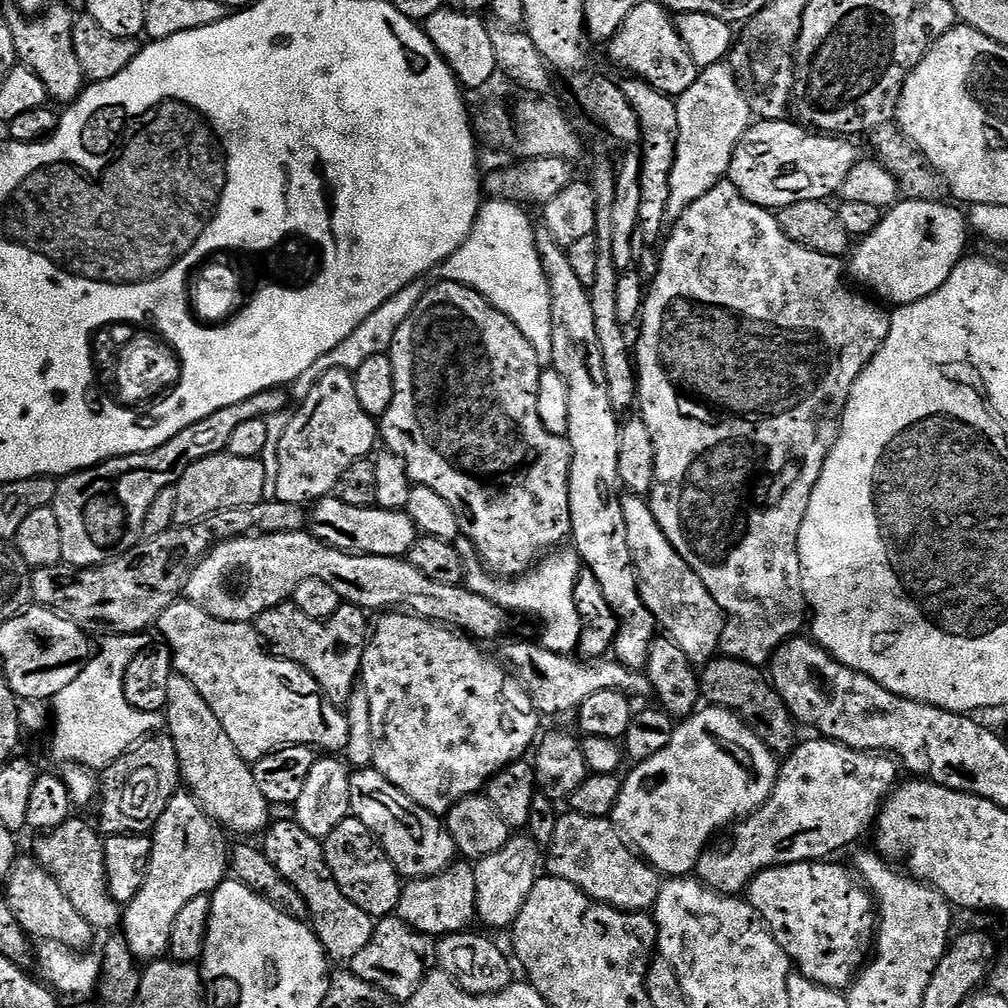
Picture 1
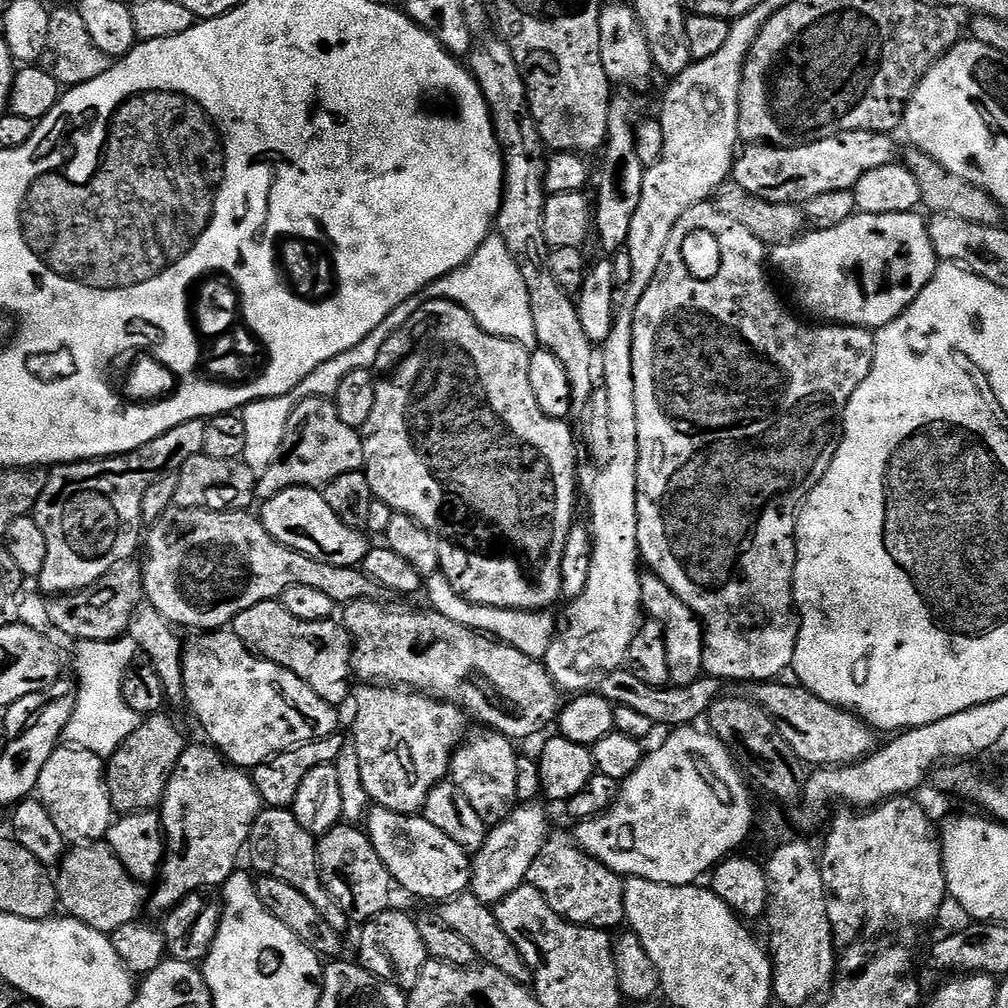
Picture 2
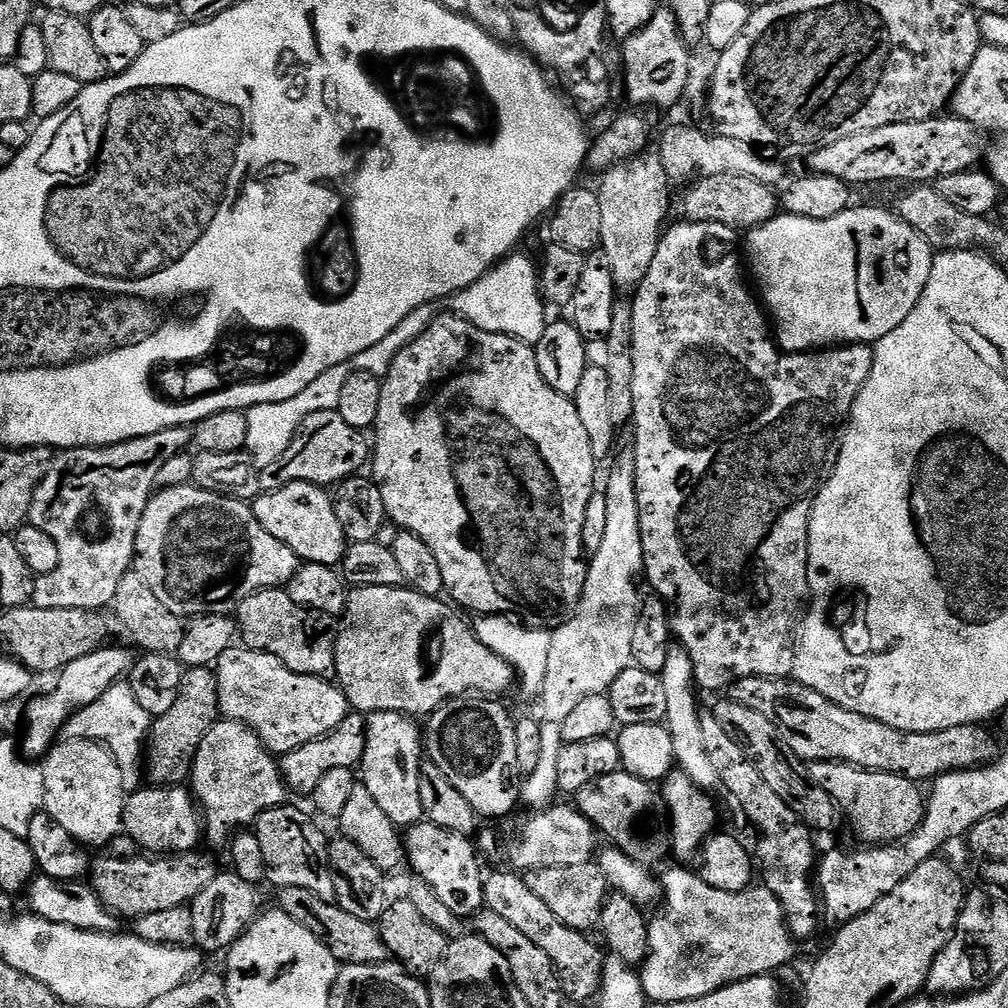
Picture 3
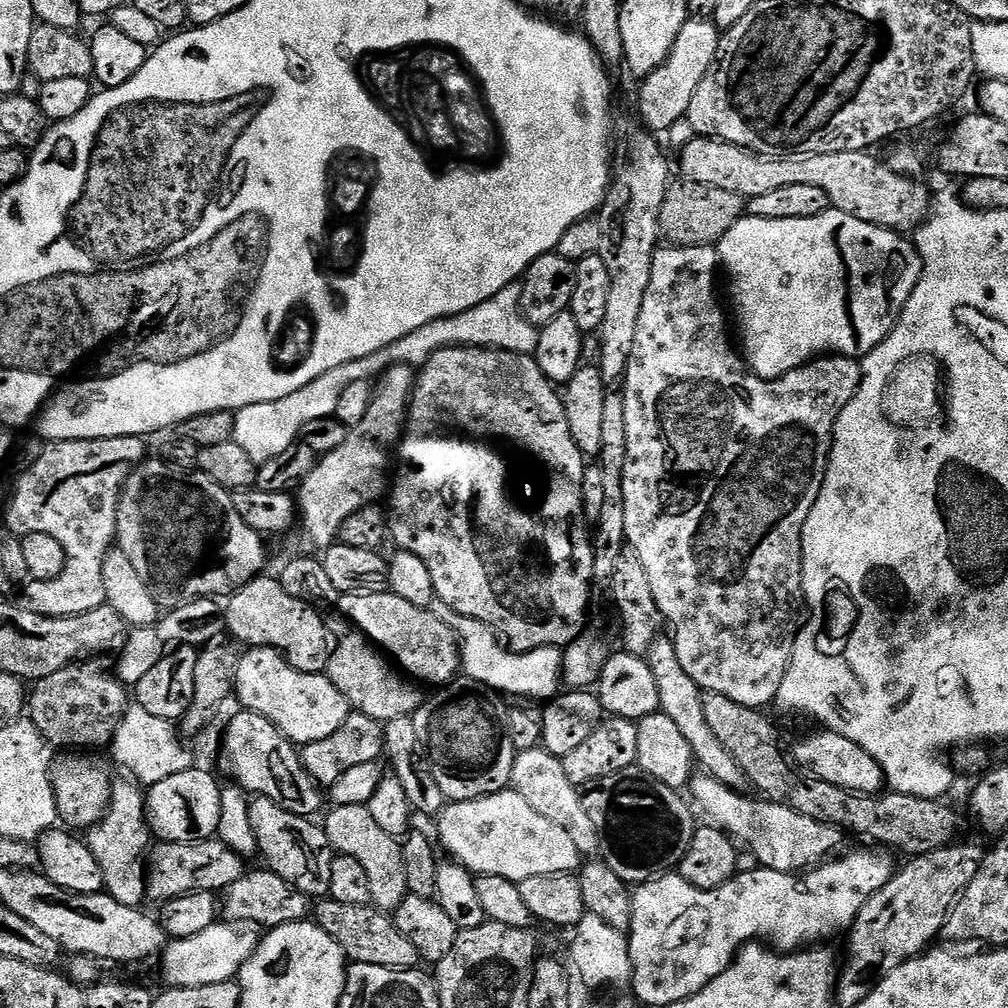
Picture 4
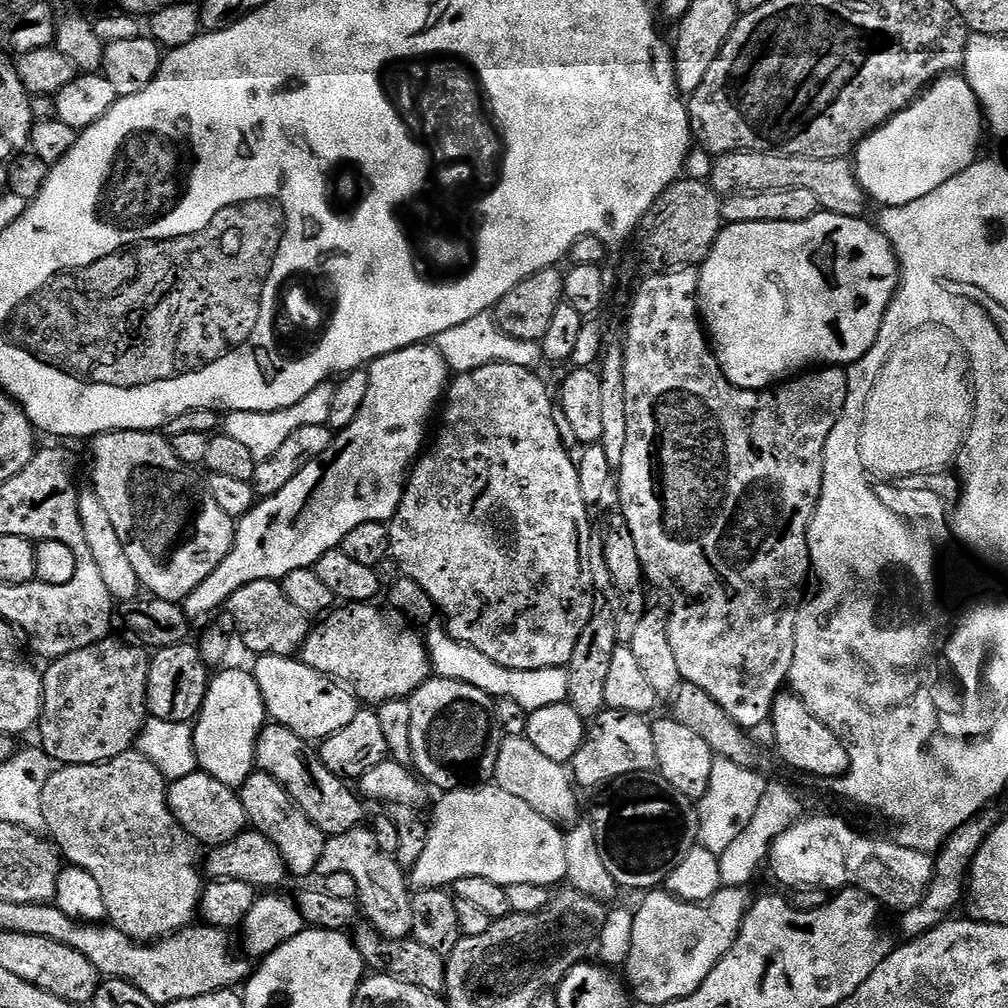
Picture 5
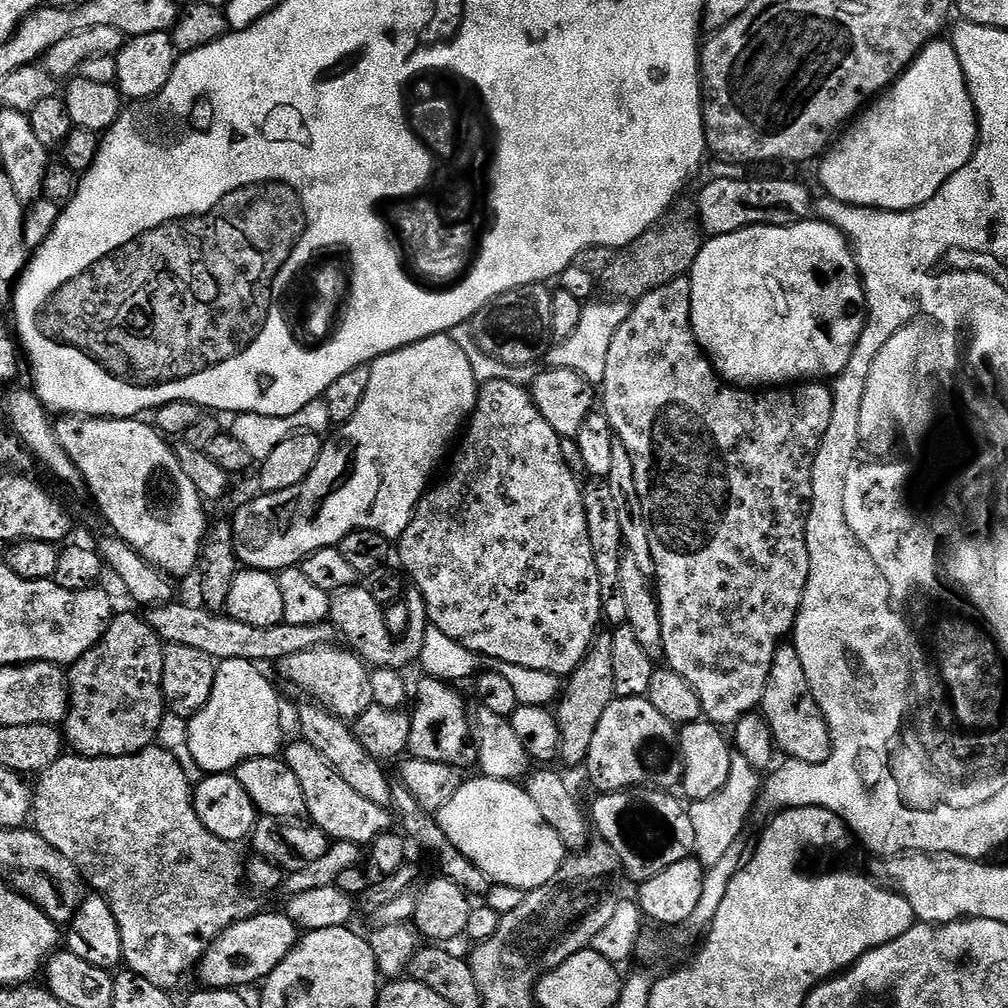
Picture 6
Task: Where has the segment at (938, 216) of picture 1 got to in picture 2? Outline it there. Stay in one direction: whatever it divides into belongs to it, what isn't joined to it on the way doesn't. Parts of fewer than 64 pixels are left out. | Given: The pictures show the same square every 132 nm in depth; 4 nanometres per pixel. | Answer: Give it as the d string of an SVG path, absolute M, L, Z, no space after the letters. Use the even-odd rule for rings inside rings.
M857 211L856 215L846 218L846 222L838 222L838 226L830 226L829 228L817 227L816 232L811 230L805 231L794 240L788 241L786 244L775 245L774 260L780 263L780 268L786 275L792 279L792 284L796 287L796 292L800 295L800 300L813 312L813 317L823 318L825 321L834 324L853 324L856 328L870 328L879 330L885 328L890 322L894 322L909 306L914 302L914 298L918 298L918 294L922 294L922 290L930 282L930 278L938 267L938 253L934 243L933 233L928 233L928 224L920 217L919 211L915 212L862 212Z

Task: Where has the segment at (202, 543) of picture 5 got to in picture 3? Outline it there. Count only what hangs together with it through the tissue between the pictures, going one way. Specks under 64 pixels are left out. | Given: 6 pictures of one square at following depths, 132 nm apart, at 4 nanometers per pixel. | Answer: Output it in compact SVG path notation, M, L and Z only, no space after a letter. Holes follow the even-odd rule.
M187 483L177 488L161 487L147 497L136 531L134 570L144 579L146 586L154 590L158 602L162 602L166 610L181 618L228 616L235 613L237 606L250 598L250 594L261 592L263 588L287 585L288 580L294 578L302 563L300 557L286 546L286 542L278 542L274 534L262 527L262 522L254 518L251 503Z

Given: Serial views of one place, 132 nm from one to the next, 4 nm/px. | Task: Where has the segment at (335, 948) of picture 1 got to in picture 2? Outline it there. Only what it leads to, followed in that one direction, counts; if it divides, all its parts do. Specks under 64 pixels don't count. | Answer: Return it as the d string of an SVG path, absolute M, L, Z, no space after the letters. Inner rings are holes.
M265 807L256 820L254 829L254 848L269 864L271 875L294 885L298 890L308 893L313 900L323 902L330 893L318 871L318 842L308 826L295 816L288 808Z

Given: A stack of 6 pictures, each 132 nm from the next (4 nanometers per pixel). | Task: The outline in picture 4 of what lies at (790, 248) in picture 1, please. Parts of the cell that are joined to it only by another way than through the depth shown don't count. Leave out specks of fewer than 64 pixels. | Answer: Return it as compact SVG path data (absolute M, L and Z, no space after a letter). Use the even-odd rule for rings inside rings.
M679 245L679 246L664 246L664 247L661 247L661 248L660 248L660 249L659 249L659 250L658 250L658 251L657 251L657 252L656 252L656 253L655 253L655 254L654 254L654 262L652 262L652 263L651 263L651 270L650 270L650 283L649 283L649 289L647 289L647 290L646 290L646 295L645 295L645 301L643 301L643 302L642 302L642 309L641 309L641 313L640 313L640 314L638 314L638 325L637 325L637 332L636 332L636 333L635 333L635 334L634 334L634 350L633 350L633 351L632 351L632 353L631 353L631 354L630 354L630 362L629 362L629 363L628 363L628 371L627 371L627 372L625 372L625 373L624 373L624 378L623 378L623 381L622 381L622 395L623 395L623 397L624 397L624 405L625 405L625 406L626 406L626 466L625 466L625 467L624 467L624 477L623 477L623 478L622 478L622 498L623 498L623 499L624 499L624 505L625 505L625 506L626 506L626 544L627 544L627 547L630 547L630 548L633 548L633 549L634 549L634 550L638 550L638 558L639 558L639 559L640 559L640 561L641 561L641 562L642 562L642 566L643 566L643 568L644 568L644 569L645 569L645 570L646 570L646 574L647 574L647 576L648 576L648 577L650 577L650 590L654 590L654 602L658 602L658 610L659 610L659 611L660 611L660 613L661 613L661 614L663 614L663 615L664 615L664 619L665 619L665 621L667 621L667 623L668 623L668 624L669 624L669 625L670 625L670 628L671 628L671 624L672 624L672 628L673 628L673 630L674 630L674 631L676 631L676 636L675 636L675 635L674 635L674 643L675 643L675 645L676 645L676 649L677 649L677 650L678 650L678 662L682 662L682 670L686 670L686 674L690 674L690 678L694 678L694 682L695 682L695 683L696 683L696 685L698 685L698 686L699 686L699 688L701 688L701 689L702 689L702 690L703 690L703 691L704 691L704 692L705 692L705 693L709 693L709 692L713 692L713 693L714 693L714 694L722 694L722 695L723 695L723 696L725 696L725 697L726 697L726 698L730 698L730 699L731 699L731 700L733 700L733 701L734 701L734 702L738 702L738 703L739 703L739 704L741 704L741 705L742 705L742 706L746 706L746 707L747 707L747 708L755 708L755 709L757 709L757 710L764 710L764 709L767 709L767 707L766 707L766 706L767 706L767 704L768 704L768 703L769 703L769 704L770 704L770 705L771 705L771 704L772 704L772 703L773 703L773 701L775 701L775 699L776 699L776 695L777 695L777 694L778 694L778 690L779 690L779 689L780 689L780 687L781 687L781 686L782 686L782 678L783 678L783 677L784 677L784 675L785 675L785 674L786 674L786 670L787 670L787 669L788 669L788 667L790 667L790 665L792 665L792 651L793 651L793 650L794 650L794 642L795 642L795 641L796 641L796 637L797 637L797 636L799 636L799 635L801 635L801 632L802 632L802 617L803 617L803 616L804 616L804 615L805 615L805 612L806 612L806 601L805 601L805 598L804 598L804 555L803 555L803 554L802 554L802 534L803 534L803 533L804 533L804 527L805 527L805 526L806 526L806 518L810 518L810 510L811 510L811 509L812 509L812 507L813 507L813 506L814 506L814 502L818 502L818 494L819 494L819 493L820 493L820 491L821 491L821 490L822 490L822 482L823 482L823 481L824 481L824 479L825 479L825 478L826 478L826 470L827 470L827 469L828 469L828 459L829 459L829 458L830 458L830 454L831 454L831 453L832 453L832 438L833 438L833 435L834 435L834 433L835 433L835 431L836 431L836 419L838 419L838 417L840 417L840 415L841 415L841 414L842 414L842 410L843 410L843 409L844 409L844 407L845 407L845 406L847 406L847 404L848 404L848 403L849 403L849 402L850 402L850 398L854 398L854 394L855 394L855 393L856 393L856 391L857 391L857 390L858 390L858 386L859 386L859 385L860 385L860 378L861 378L861 375L862 375L862 364L861 364L861 361L860 361L860 360L859 360L859 359L856 359L856 358L853 358L853 357L850 357L850 356L838 356L838 355L835 355L835 354L828 354L828 355L825 355L825 356L824 356L824 357L823 357L823 358L817 358L817 359L815 359L815 360L810 360L810 361L808 361L808 363L807 363L807 364L803 364L803 365L802 365L802 366L801 366L801 368L795 368L795 369L794 369L794 370L790 370L790 371L789 371L789 372L787 372L787 374L785 374L785 376L780 376L780 377L778 377L778 378L777 378L777 380L763 380L763 378L761 378L761 377L760 377L760 376L757 376L757 375L756 375L756 373L755 373L755 372L753 372L753 371L751 371L751 370L750 370L750 369L749 369L749 367L748 367L748 365L747 365L747 363L746 363L746 361L745 361L745 359L744 359L744 357L743 357L743 355L741 355L741 353L740 353L740 352L739 352L739 351L738 351L738 348L737 348L737 345L736 345L736 348L735 348L735 346L734 346L734 345L732 345L732 340L731 340L731 338L730 338L730 337L728 337L728 320L727 320L727 318L726 318L726 317L724 317L724 308L723 308L723 306L722 306L722 305L720 305L720 304L719 304L719 302L718 302L718 301L716 301L716 288L715 288L715 286L716 286L716 284L715 284L715 282L716 282L716 268L717 268L717 272L718 272L718 269L719 269L719 266L720 266L720 263L719 263L719 251L718 251L718 250L717 250L717 249L716 249L716 248L715 248L715 247L714 247L714 246L713 246L713 245L696 245L696 246L694 246L694 247L686 247L686 246L684 246L684 245Z

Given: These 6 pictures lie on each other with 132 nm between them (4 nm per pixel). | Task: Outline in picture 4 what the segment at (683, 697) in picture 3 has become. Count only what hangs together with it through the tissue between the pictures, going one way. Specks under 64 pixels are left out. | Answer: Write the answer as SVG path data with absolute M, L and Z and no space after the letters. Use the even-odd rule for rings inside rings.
M707 774L693 775L690 781L691 792L694 804L696 799L695 807L700 807L712 819L709 821L732 837L733 841L741 845L744 843L743 847L751 852L757 865L762 868L803 874L829 859L837 851L835 848L842 839L839 828L818 822L818 818L806 818L806 814L798 814L798 810L774 804L767 798L751 800L751 795L735 792Z

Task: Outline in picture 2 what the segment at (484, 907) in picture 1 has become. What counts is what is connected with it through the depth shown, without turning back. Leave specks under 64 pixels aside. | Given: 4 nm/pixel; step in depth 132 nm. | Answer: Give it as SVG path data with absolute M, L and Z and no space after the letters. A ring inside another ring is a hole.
M524 802L512 809L507 818L489 831L484 844L474 856L474 876L480 880L478 895L480 900L489 906L495 906L518 886L522 886L530 874L530 866L534 866L534 858L542 850L550 835L548 828L548 812L540 802Z

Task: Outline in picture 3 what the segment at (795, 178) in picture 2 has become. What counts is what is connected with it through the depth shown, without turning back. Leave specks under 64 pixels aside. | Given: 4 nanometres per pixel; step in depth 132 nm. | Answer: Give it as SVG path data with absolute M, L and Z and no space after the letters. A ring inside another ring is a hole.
M937 114L931 120L902 122L890 126L878 126L878 130L866 130L862 134L850 134L850 138L838 138L830 146L822 146L811 153L808 164L813 173L822 176L833 176L845 180L849 186L856 184L884 184L887 180L905 180L908 186L924 186L935 182L946 174L958 174L977 167L986 152L986 144L980 141L981 129L975 128L961 116L955 114Z

